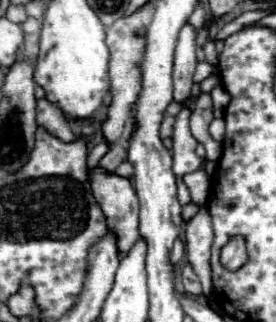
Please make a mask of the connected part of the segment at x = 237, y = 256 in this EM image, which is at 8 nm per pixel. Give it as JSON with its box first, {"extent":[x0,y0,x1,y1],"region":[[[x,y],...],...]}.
{"extent":[222,237,246,269],"region":[[[234,237],[224,249],[222,249],[222,265],[226,269],[238,269],[240,265],[244,265],[246,261],[246,249],[244,249],[244,239],[242,237]]]}

